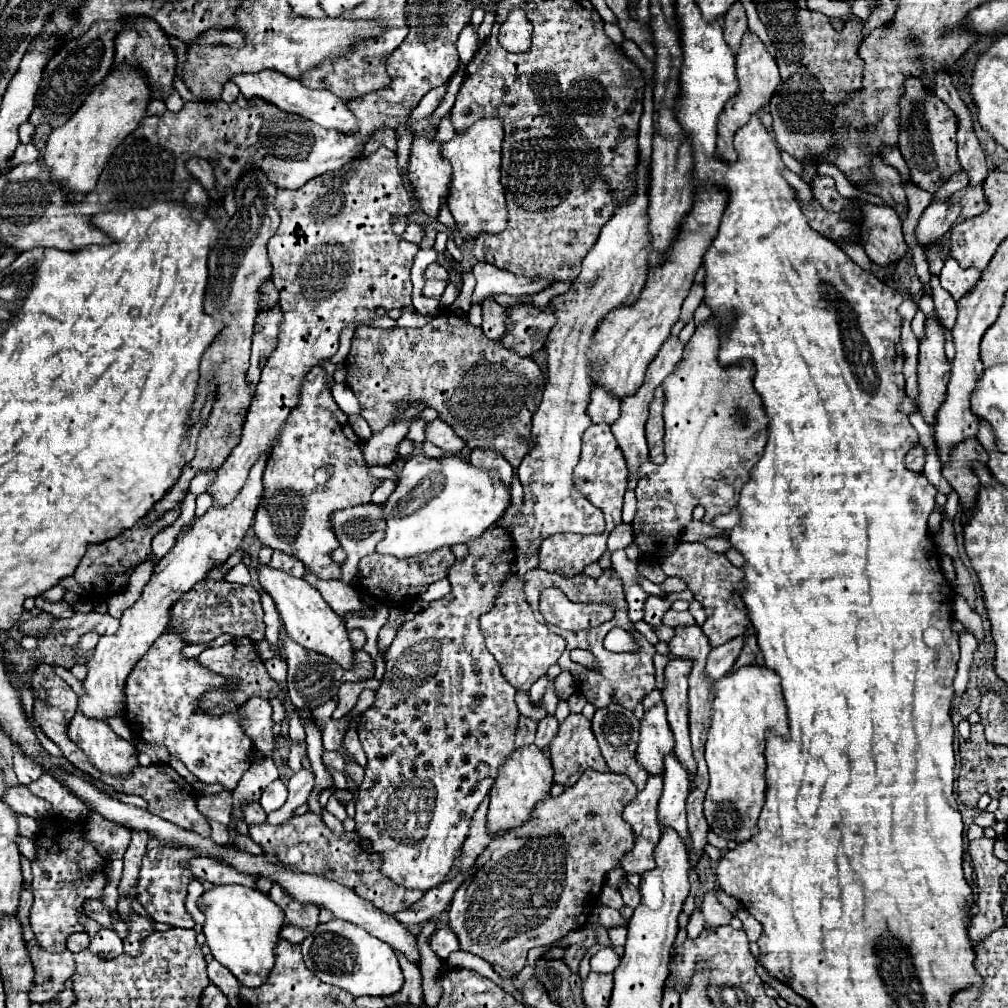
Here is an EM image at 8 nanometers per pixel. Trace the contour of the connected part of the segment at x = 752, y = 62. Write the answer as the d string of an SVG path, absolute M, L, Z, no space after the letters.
M747 31L743 35L743 41L741 41L741 49L737 53L737 63L735 63L735 77L739 81L739 89L735 93L735 97L731 97L723 109L723 113L719 115L719 121L717 121L717 153L715 157L719 157L721 161L727 161L727 163L735 163L737 161L737 153L733 149L733 135L735 131L747 123L751 119L751 115L759 113L773 97L779 81L781 81L781 75L779 75L779 69L777 69L777 63L771 59L771 55L767 53L765 45L759 41L759 37L755 37L751 31Z

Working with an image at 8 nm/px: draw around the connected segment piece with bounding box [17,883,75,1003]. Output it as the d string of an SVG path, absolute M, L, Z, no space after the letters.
M27 883L21 893L17 917L23 927L23 939L25 939L33 969L35 969L35 987L31 989L29 999L33 1003L47 1003L65 989L65 981L75 973L75 961L69 951L49 953L39 945L29 925L31 903L33 903L33 893L31 893L31 885Z

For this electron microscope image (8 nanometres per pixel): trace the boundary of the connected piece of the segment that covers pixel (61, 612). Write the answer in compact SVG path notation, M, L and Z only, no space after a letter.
M35 597L35 605L37 605L41 611L45 611L45 613L53 615L55 619L61 619L61 617L71 617L71 613L73 613L71 605L69 605L69 603L65 603L65 601L51 603L51 601L43 599L43 597Z

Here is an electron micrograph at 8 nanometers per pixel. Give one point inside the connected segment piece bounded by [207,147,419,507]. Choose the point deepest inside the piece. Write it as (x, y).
(335, 260)

